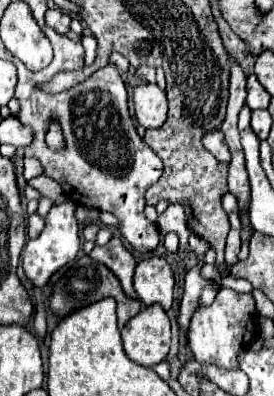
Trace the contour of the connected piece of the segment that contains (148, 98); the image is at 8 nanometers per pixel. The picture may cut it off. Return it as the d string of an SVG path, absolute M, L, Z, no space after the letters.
M140 84L134 88L134 108L138 124L144 128L160 128L168 112L166 92L156 84Z

